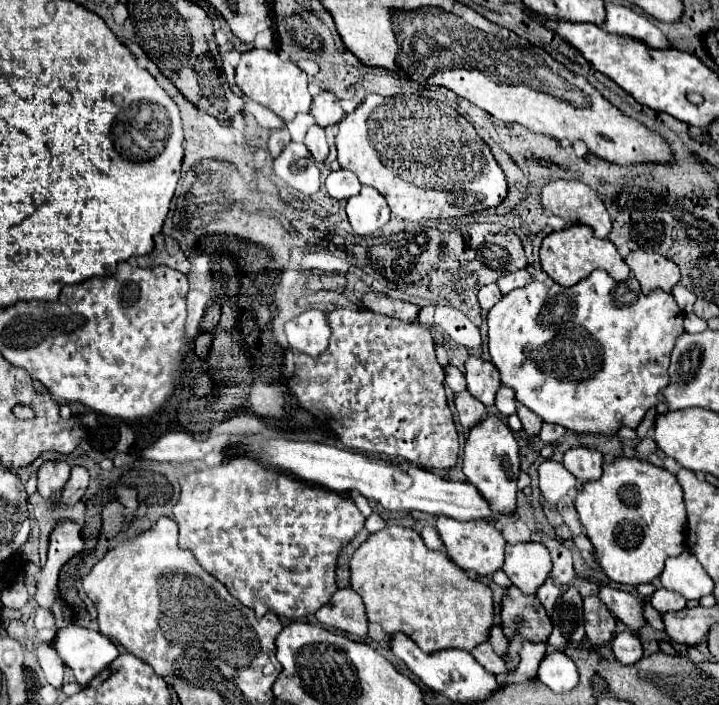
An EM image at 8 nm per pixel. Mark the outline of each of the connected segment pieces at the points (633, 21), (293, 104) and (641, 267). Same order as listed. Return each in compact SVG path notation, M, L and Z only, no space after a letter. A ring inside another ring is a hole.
M605 4L605 8L607 8L607 18L605 18L603 30L619 36L629 36L655 50L669 48L669 42L663 36L663 32L655 28L655 24L651 24L647 16L617 4Z
M253 48L249 52L243 52L241 62L237 66L235 82L249 100L269 108L283 122L291 122L297 114L309 112L311 108L311 94L307 90L307 82L309 82L307 74L291 60L281 60L279 54L273 50Z
M639 250L639 252L631 252L625 258L625 262L631 268L633 276L639 280L643 294L649 294L655 288L671 292L681 278L677 264L659 254L647 254Z

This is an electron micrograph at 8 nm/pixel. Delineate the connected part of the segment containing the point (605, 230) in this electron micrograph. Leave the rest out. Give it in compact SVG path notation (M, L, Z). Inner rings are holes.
M555 180L543 186L541 204L545 210L563 218L569 226L587 224L595 236L605 238L611 230L611 218L595 190L577 180Z

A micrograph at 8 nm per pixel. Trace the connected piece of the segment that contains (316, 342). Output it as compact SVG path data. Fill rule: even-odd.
M305 310L285 324L285 334L291 348L301 350L309 356L319 356L327 348L327 342L331 338L327 312Z

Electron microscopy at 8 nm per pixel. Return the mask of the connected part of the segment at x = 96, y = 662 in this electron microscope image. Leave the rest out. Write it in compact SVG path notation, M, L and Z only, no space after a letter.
M75 624L57 632L55 648L81 686L87 686L99 670L119 656L117 646L107 636Z

